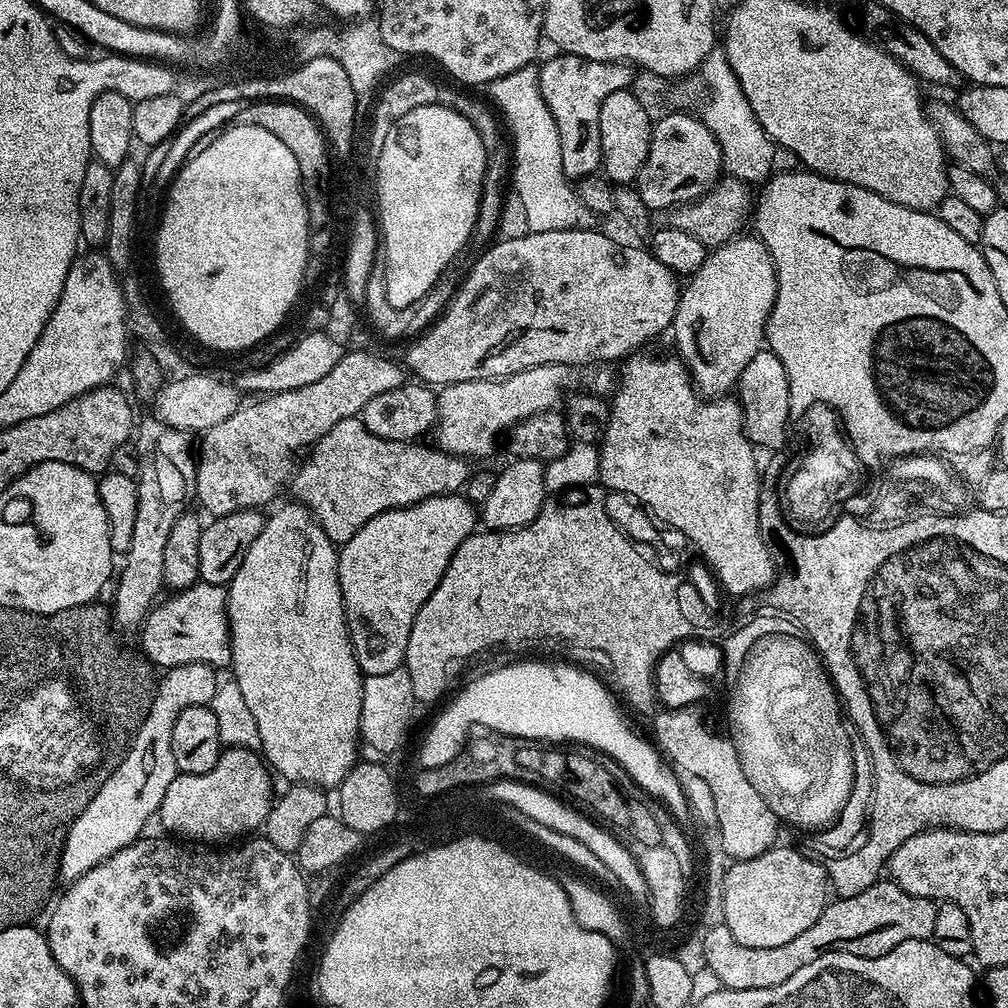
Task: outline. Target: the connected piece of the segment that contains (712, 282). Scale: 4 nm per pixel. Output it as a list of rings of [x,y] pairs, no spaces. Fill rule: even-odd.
[[[740,234],[720,247],[713,247],[698,270],[687,277],[680,290],[680,301],[672,319],[671,335],[676,335],[679,359],[688,367],[697,392],[705,398],[727,396],[739,385],[742,370],[750,358],[766,344],[766,329],[776,301],[776,267],[770,250],[755,234]]]

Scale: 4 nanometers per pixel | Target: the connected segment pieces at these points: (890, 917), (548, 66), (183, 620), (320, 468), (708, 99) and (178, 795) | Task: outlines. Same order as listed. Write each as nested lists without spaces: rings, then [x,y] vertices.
[[[884,878],[870,885],[857,896],[833,899],[822,910],[818,922],[810,930],[802,930],[798,938],[783,946],[742,946],[723,922],[709,927],[704,933],[703,963],[730,990],[762,990],[786,982],[798,974],[802,966],[810,966],[814,958],[827,952],[845,952],[855,956],[881,956],[894,946],[911,940],[931,940],[934,934],[934,914],[937,901],[918,898],[902,890],[891,879]]]
[[[555,54],[544,65],[539,65],[540,93],[558,126],[562,146],[562,170],[569,181],[592,178],[602,168],[602,130],[598,118],[602,102],[610,94],[631,89],[633,65],[625,62],[598,62],[567,54]]]
[[[197,582],[186,589],[173,591],[171,595],[169,600],[161,599],[144,620],[139,633],[144,643],[143,655],[160,670],[183,664],[209,664],[217,670],[227,669],[232,662],[227,587]]]
[[[349,418],[338,422],[322,439],[312,445],[303,457],[305,460],[295,469],[290,489],[292,488],[293,494],[296,495],[293,497],[312,511],[333,544],[343,546],[350,542],[350,538],[354,538],[354,534],[358,534],[358,530],[362,530],[362,526],[366,526],[370,518],[386,510],[417,504],[431,496],[459,493],[467,484],[470,467],[468,468],[469,461],[465,457],[443,452],[435,446],[423,448],[422,445],[420,442],[378,438],[378,434],[370,434],[370,430],[366,430],[359,418]]]
[[[714,47],[710,54],[706,54],[706,58],[700,63],[698,74],[677,79],[673,84],[676,85],[668,92],[667,107],[672,110],[695,110],[698,113],[718,142],[724,163],[723,171],[729,177],[736,177],[750,186],[763,185],[777,167],[778,148],[772,143],[766,130],[762,130],[758,118],[754,118],[754,110],[750,110],[750,102],[746,102],[746,94],[742,94],[742,86],[723,47]]]
[[[225,747],[214,770],[207,774],[177,774],[162,798],[158,821],[165,833],[188,842],[205,840],[208,846],[215,845],[215,840],[255,833],[252,831],[263,825],[274,803],[268,772],[269,765],[253,749]]]

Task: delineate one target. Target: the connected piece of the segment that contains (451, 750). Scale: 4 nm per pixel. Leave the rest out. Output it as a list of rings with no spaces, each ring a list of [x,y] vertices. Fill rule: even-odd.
[[[525,660],[523,664],[499,668],[470,682],[451,698],[453,700],[429,726],[418,748],[424,764],[438,767],[455,758],[473,731],[472,724],[485,724],[488,727],[485,729],[496,734],[505,732],[503,735],[508,738],[525,736],[523,739],[528,742],[577,740],[607,755],[611,763],[620,767],[642,791],[649,792],[647,795],[651,799],[660,801],[677,822],[693,819],[687,796],[669,761],[661,755],[651,739],[643,740],[628,725],[613,693],[591,671],[563,662]]]

